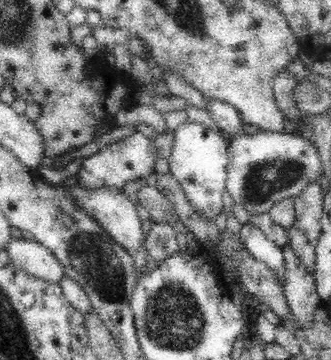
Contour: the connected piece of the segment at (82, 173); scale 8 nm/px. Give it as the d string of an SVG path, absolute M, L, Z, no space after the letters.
M136 132L117 142L107 144L102 150L85 158L82 168L76 176L88 189L112 186L123 191L126 182L130 182L130 180L138 181L140 178L150 176L150 174L155 172L157 157L158 152L153 145L153 139Z

